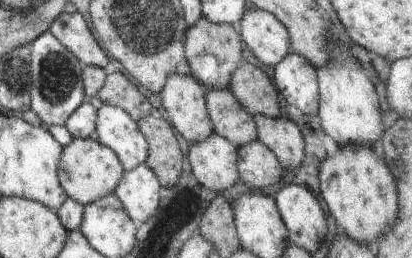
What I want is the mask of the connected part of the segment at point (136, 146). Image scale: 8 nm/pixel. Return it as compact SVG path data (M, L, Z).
M105 105L97 110L97 140L115 151L125 171L143 165L149 155L149 143L137 123L120 107Z

